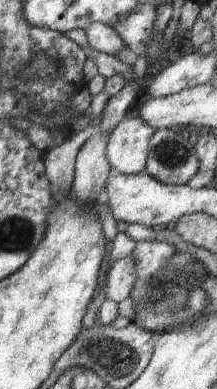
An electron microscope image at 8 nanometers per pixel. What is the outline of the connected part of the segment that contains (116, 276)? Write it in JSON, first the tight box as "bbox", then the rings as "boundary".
{"bbox":[106,256,136,303],"boundary":[[[126,256],[117,260],[108,272],[106,282],[106,298],[111,302],[118,303],[130,297],[130,292],[136,282],[136,262],[134,256]]]}

